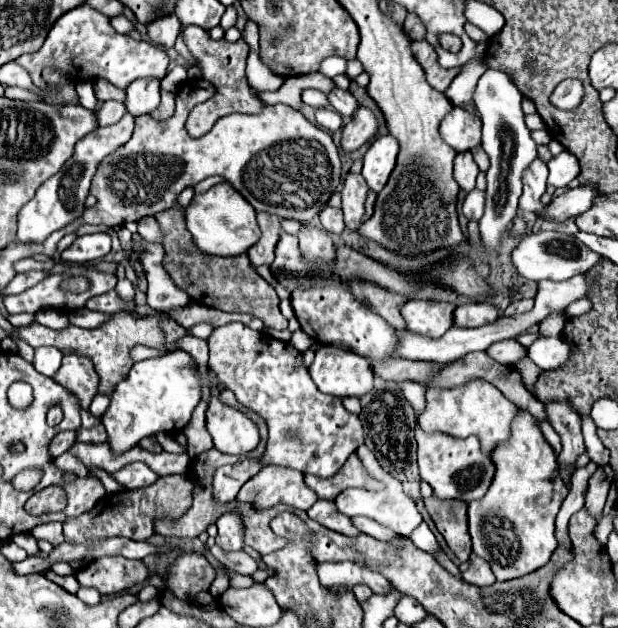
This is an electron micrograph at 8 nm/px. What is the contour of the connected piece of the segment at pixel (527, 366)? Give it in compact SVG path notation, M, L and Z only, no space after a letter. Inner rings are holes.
M528 354L515 366L521 373L523 383L527 386L535 384L540 368L528 357Z

